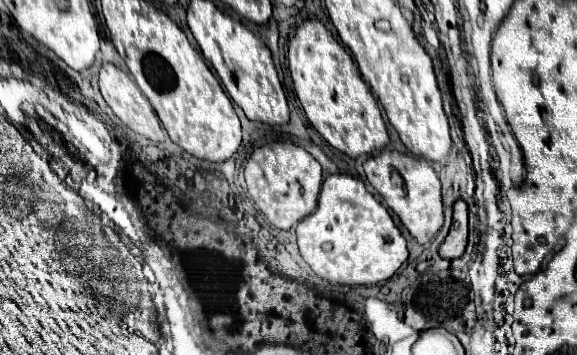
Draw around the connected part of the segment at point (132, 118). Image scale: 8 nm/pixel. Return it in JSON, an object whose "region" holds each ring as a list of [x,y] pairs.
{"region":[[[102,64],[100,70],[100,92],[112,112],[136,134],[164,142],[164,128],[158,120],[148,98],[140,92],[138,84],[114,64]]]}

